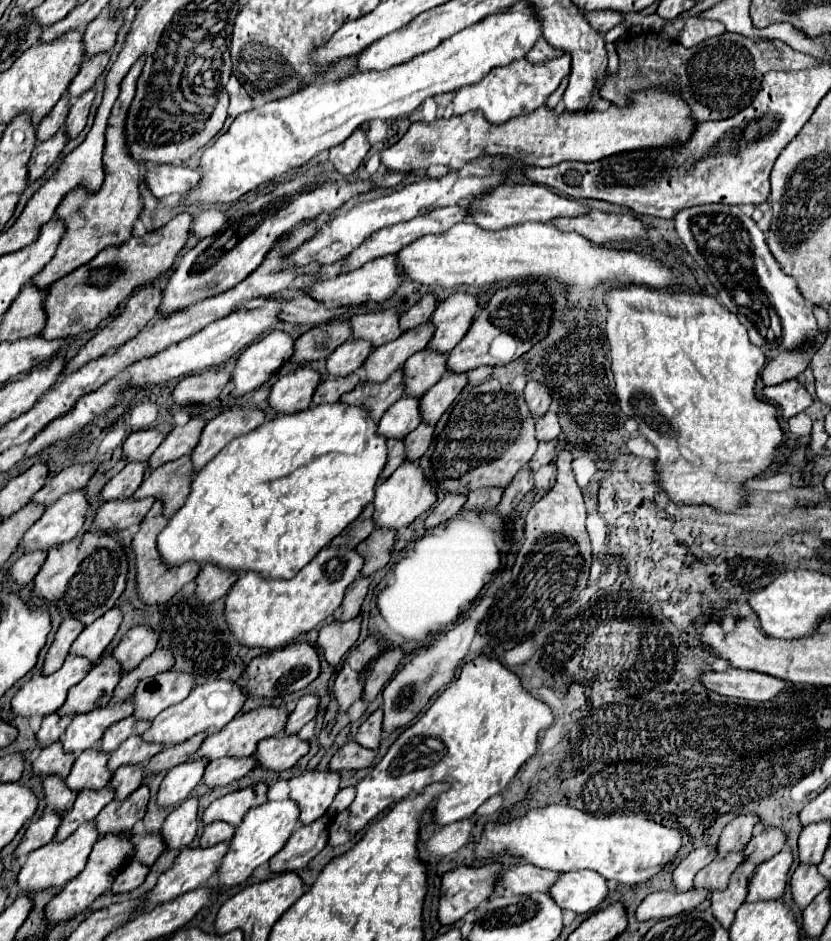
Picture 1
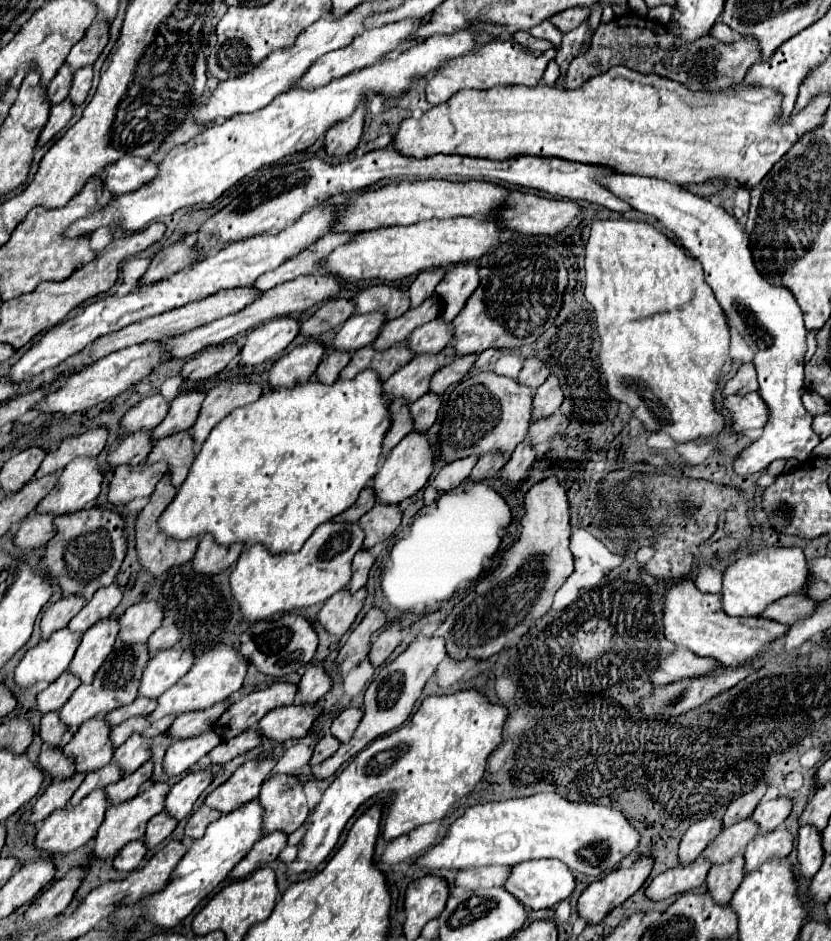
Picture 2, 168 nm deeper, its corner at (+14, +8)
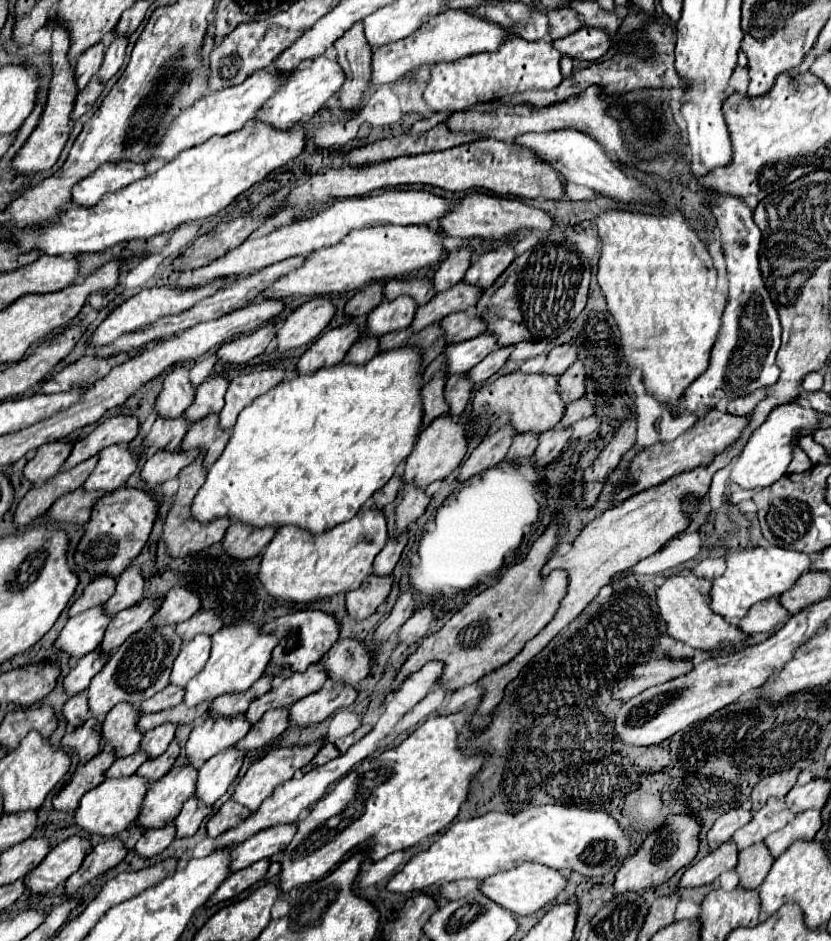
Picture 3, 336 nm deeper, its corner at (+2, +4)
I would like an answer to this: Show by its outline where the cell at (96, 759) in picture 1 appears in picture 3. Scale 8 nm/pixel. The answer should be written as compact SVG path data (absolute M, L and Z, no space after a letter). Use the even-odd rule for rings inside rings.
M118 703L110 715L106 715L102 725L102 735L108 745L114 747L116 757L126 757L140 747L142 733L138 731L140 709L132 703Z

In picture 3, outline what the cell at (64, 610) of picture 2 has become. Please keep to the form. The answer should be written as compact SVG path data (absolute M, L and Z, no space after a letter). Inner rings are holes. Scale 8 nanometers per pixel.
M98 575L90 581L90 585L84 589L84 593L72 603L70 615L78 615L94 605L104 605L114 595L116 579L112 575Z

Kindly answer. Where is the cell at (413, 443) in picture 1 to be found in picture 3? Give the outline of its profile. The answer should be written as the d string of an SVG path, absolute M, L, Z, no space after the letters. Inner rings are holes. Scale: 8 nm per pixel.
M466 373L450 375L446 383L446 401L450 405L450 415L460 415L466 409L466 403L472 393L472 383Z

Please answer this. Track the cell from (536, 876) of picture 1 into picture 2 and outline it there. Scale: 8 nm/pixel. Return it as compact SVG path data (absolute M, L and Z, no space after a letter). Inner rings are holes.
M472 867L456 875L456 885L464 889L482 889L482 887L502 887L510 877L512 867Z

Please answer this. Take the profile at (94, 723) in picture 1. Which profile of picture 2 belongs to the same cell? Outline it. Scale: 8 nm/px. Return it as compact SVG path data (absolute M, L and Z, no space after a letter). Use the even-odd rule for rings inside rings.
M116 643L112 649L112 655L106 659L106 663L100 667L98 677L94 677L94 683L90 685L80 685L74 695L66 701L66 705L58 711L60 721L76 731L82 723L96 719L96 717L104 717L106 713L110 713L112 709L118 709L122 705L128 705L136 699L136 689L138 689L138 677L142 675L146 663L150 659L150 653L146 651L146 645L142 643L140 647L130 647L124 643Z

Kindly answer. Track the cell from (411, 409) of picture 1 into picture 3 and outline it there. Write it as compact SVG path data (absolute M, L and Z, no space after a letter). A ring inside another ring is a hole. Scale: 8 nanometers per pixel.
M488 331L478 335L476 339L468 339L468 341L462 341L462 343L446 347L448 375L470 371L488 353L492 353L494 347L496 347L496 337L492 333L488 333Z

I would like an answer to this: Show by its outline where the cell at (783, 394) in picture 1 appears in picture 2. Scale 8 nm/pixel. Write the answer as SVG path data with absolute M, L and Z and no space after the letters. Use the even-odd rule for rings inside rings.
M750 391L746 395L730 395L724 399L724 405L730 409L734 417L732 429L738 433L764 427L770 419L770 409L758 391Z

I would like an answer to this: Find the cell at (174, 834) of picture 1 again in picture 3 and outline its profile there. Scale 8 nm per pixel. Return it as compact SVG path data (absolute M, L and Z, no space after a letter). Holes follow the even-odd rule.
M228 747L220 751L218 755L210 757L200 767L200 775L196 783L196 797L200 797L208 805L216 803L226 793L230 783L236 779L244 757L246 757L246 751L238 747Z

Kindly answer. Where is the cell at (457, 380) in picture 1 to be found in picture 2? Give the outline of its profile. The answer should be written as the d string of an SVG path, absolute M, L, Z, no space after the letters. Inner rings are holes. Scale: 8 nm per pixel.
M464 355L464 357L454 357L452 363L446 367L440 367L432 377L430 377L430 393L442 395L452 383L458 383L464 379L464 375L472 369L476 355Z

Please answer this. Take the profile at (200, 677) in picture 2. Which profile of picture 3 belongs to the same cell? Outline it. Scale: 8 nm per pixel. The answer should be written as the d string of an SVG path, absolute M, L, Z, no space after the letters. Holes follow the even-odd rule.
M242 621L232 627L222 627L212 635L212 651L206 667L190 679L186 685L186 705L194 707L202 701L212 701L224 693L246 691L254 681L264 675L264 669L270 661L272 649L278 645L278 637L272 633L262 633L262 623Z

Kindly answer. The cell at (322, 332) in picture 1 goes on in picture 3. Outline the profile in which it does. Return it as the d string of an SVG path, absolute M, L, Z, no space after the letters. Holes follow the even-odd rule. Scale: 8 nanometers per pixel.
M370 283L364 289L360 289L346 305L346 313L350 317L358 317L364 315L368 311L372 311L376 305L380 305L384 299L384 285L382 285L382 293L380 293L380 283Z

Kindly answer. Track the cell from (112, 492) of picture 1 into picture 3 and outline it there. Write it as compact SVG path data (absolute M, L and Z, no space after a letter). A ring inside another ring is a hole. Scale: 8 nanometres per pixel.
M180 415L176 419L166 419L166 417L158 417L150 429L150 433L144 439L144 445L152 447L152 451L156 449L178 449L188 427L192 423Z

